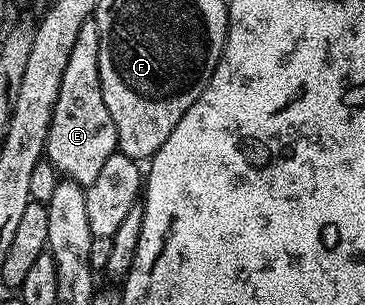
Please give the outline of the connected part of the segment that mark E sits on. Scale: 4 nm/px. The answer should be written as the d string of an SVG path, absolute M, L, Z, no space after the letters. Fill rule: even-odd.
M94 19L82 25L70 55L70 63L66 63L66 73L62 75L62 87L52 107L52 121L44 147L46 160L57 174L81 187L94 183L106 159L117 152L114 119L110 119L110 111L106 111L106 99L102 99L98 71L98 27Z

